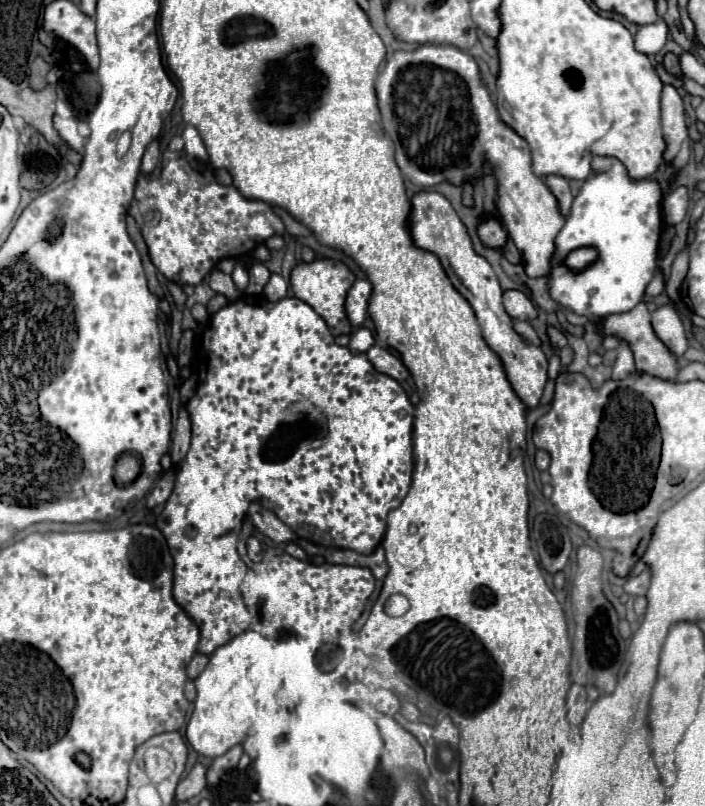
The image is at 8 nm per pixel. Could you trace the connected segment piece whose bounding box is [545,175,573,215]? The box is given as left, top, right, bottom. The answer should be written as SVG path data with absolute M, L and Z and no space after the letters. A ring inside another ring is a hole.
M547 175L545 177L545 183L553 191L553 195L557 197L561 213L567 215L569 213L569 207L573 203L573 195L571 195L571 189L569 189L569 181L565 177L559 177L559 175Z

